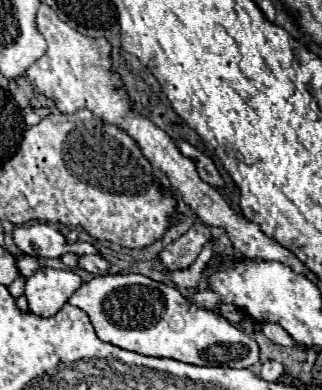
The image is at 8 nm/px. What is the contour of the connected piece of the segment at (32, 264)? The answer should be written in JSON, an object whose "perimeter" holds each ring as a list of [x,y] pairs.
{"perimeter":[[[16,256],[16,266],[18,266],[18,270],[20,270],[20,274],[24,276],[24,278],[30,278],[38,268],[40,268],[40,264],[38,264],[38,258],[34,258],[34,256],[22,256],[22,258],[18,258]]]}

